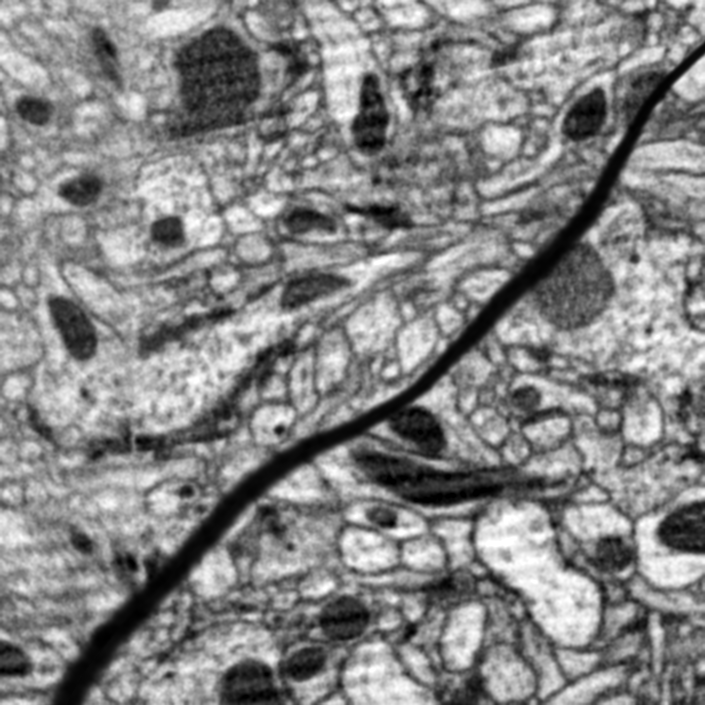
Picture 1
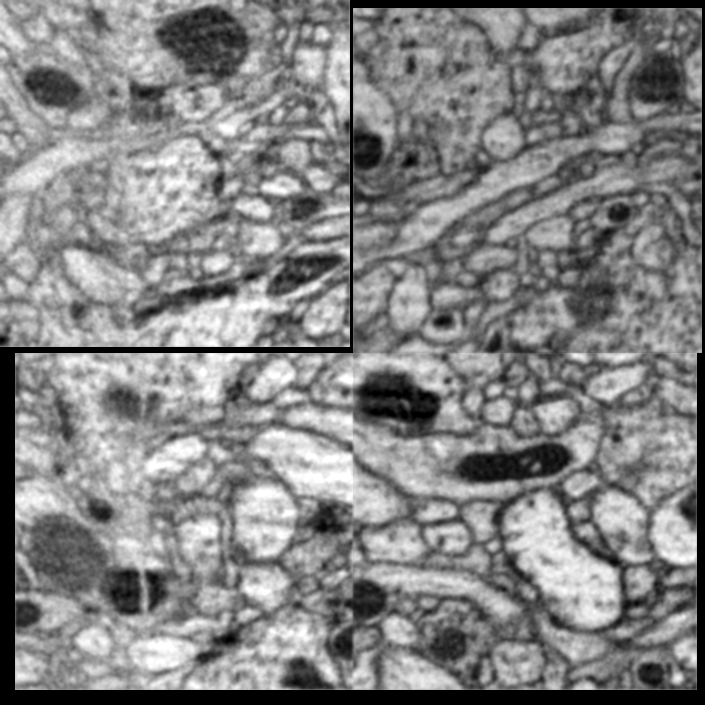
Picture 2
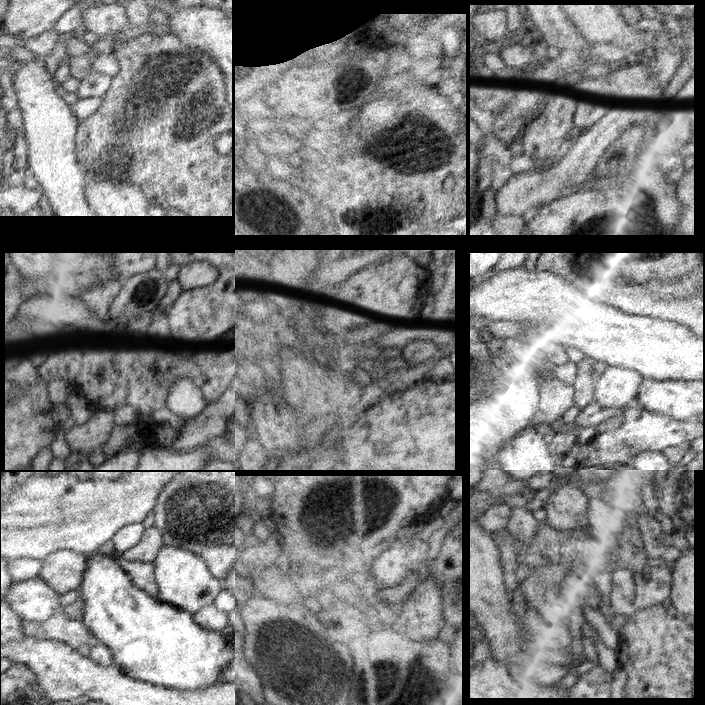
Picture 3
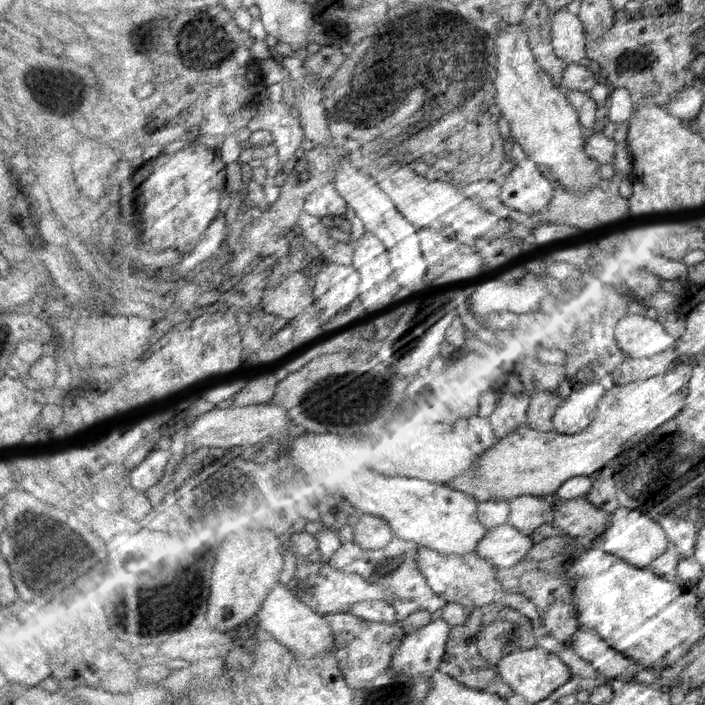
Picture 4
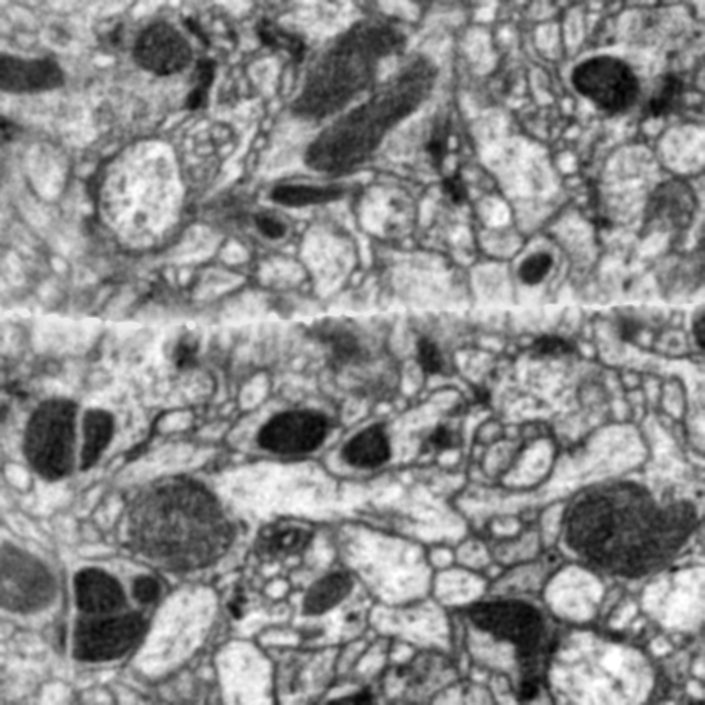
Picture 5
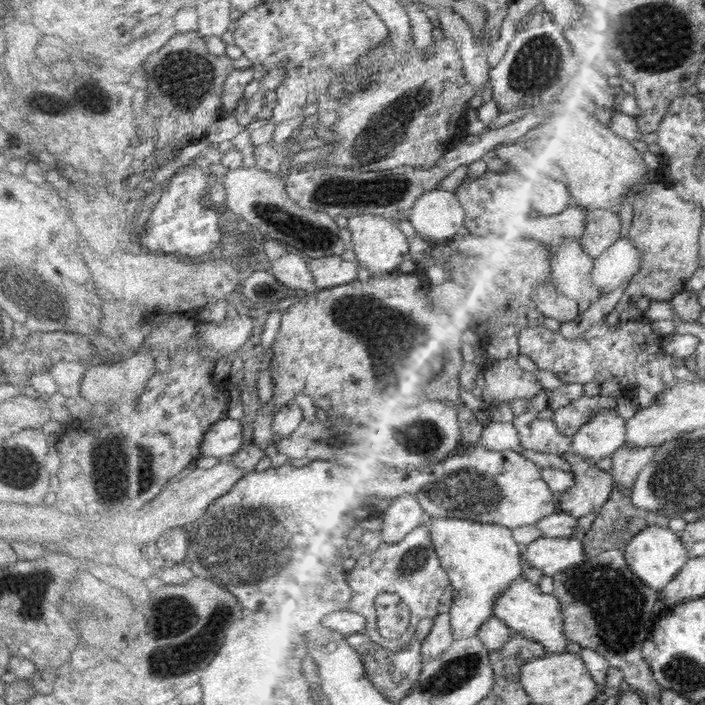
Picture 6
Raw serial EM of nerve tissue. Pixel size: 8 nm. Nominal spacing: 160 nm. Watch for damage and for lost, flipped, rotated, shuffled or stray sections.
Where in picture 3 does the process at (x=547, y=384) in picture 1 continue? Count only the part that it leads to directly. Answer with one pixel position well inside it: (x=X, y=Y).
(x=213, y=424)

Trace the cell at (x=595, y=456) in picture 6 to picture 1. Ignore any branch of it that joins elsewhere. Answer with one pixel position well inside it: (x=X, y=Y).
(x=547, y=432)

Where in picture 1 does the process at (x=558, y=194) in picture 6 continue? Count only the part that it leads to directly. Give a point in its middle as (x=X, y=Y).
(x=506, y=142)

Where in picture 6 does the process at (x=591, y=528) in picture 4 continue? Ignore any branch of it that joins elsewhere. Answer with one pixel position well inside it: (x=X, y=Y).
(x=594, y=487)

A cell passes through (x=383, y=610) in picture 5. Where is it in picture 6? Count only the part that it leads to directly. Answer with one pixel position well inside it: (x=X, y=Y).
(x=524, y=607)

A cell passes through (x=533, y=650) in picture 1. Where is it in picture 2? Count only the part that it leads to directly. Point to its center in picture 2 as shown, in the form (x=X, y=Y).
(x=556, y=679)

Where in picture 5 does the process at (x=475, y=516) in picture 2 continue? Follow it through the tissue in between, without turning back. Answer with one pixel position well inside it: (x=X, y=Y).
(x=473, y=555)

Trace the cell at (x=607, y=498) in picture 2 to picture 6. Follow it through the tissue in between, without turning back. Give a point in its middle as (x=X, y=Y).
(x=656, y=555)

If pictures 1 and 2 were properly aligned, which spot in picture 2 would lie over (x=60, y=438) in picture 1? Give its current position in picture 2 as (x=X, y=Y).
(x=73, y=405)

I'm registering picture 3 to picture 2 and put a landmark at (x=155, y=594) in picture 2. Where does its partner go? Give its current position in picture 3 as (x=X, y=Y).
(x=383, y=696)

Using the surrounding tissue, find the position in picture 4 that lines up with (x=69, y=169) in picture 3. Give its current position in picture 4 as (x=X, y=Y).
(x=325, y=109)

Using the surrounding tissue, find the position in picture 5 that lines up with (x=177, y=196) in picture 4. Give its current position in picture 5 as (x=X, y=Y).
(x=129, y=190)

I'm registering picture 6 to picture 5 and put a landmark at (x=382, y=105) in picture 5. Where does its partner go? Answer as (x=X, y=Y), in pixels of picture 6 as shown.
(x=414, y=99)

